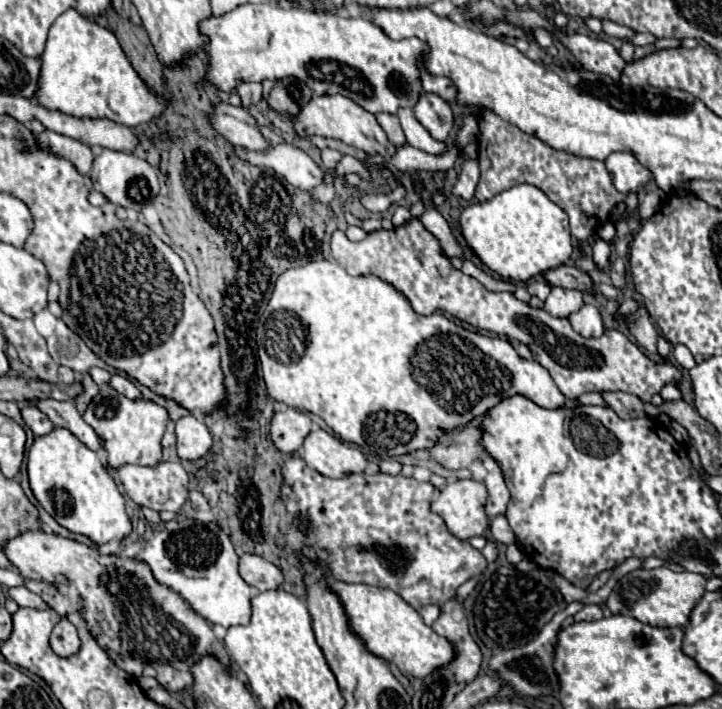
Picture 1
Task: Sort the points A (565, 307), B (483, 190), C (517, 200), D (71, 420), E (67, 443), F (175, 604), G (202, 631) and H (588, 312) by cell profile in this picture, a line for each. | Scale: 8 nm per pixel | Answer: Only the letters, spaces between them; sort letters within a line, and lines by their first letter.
A
B
C
D
E
F G
H

